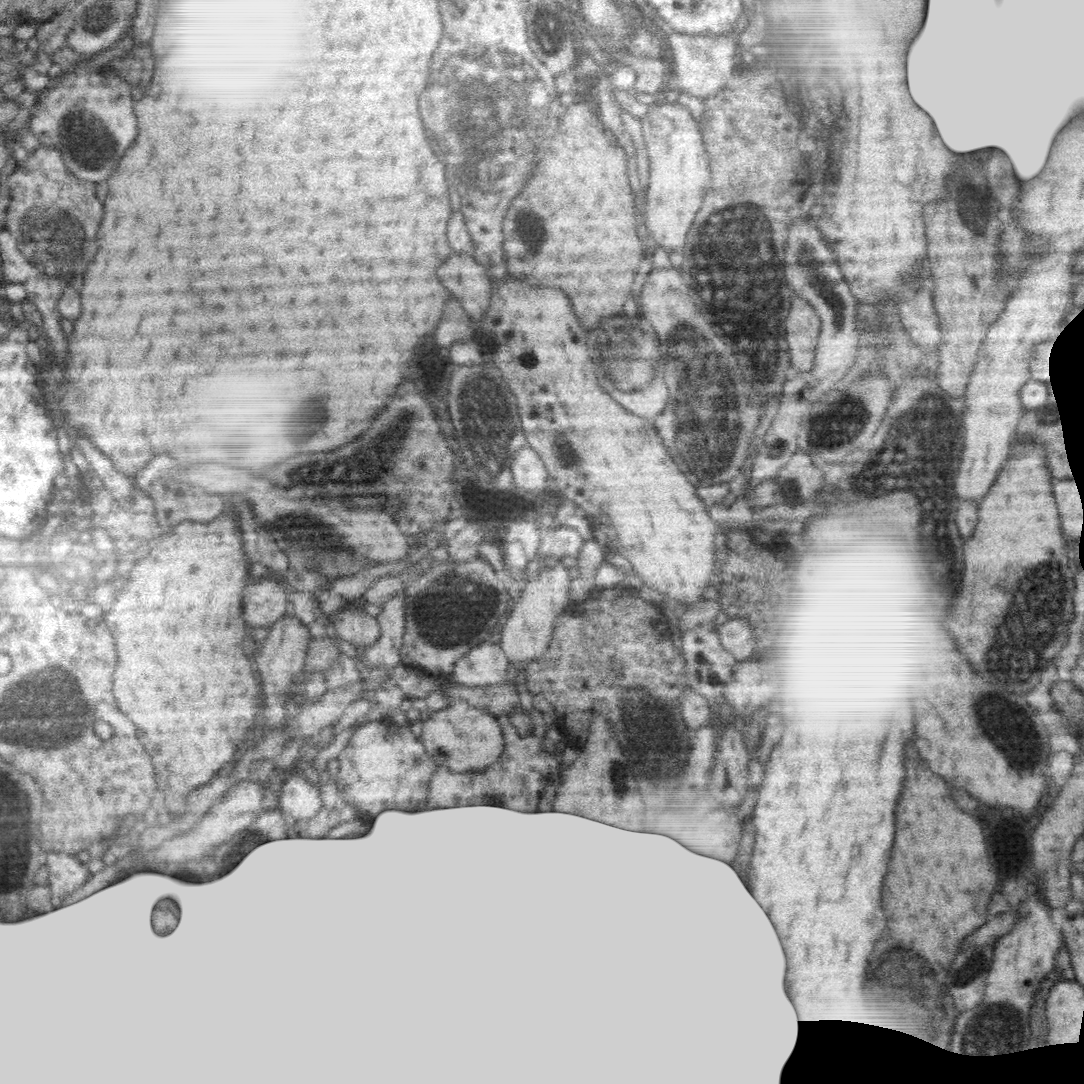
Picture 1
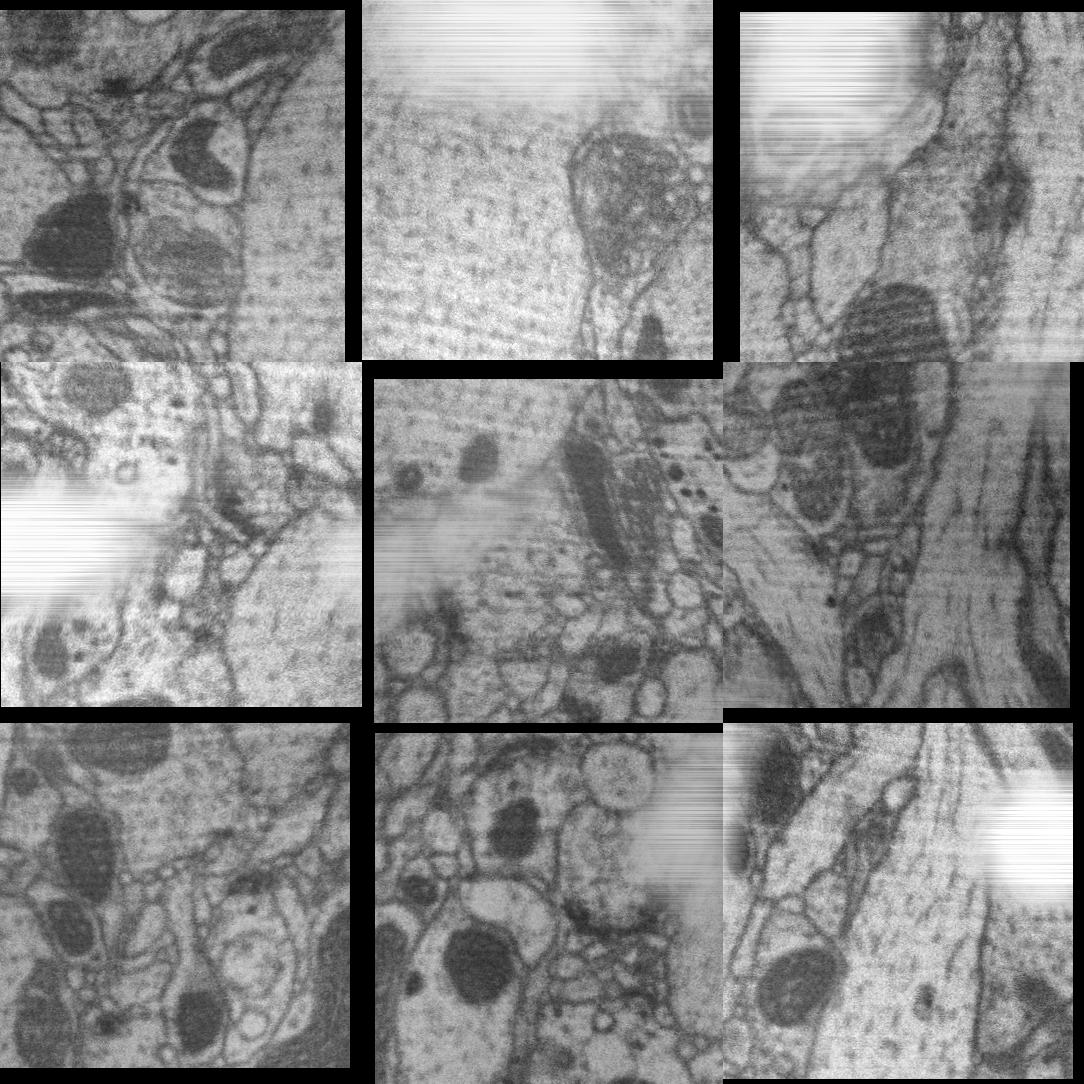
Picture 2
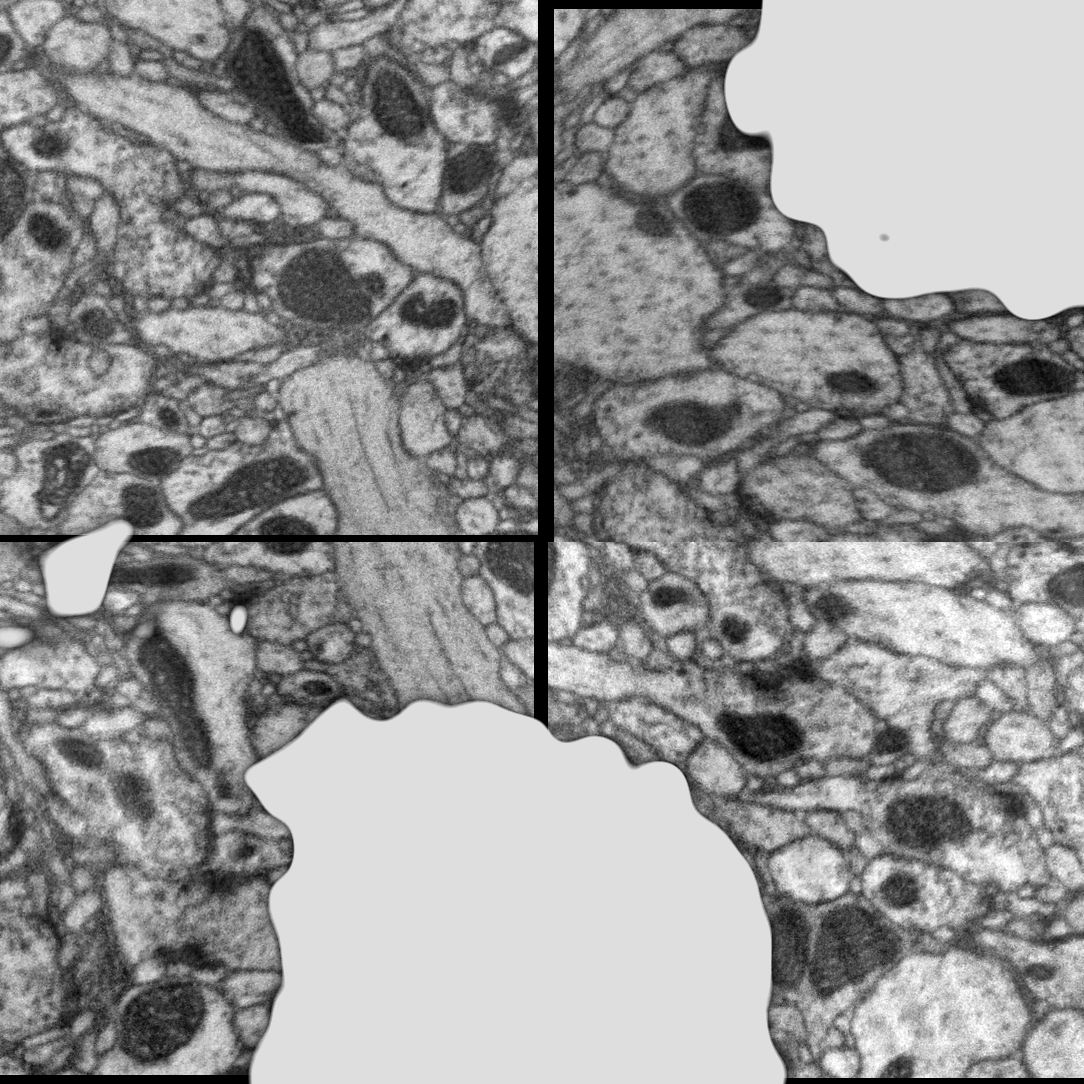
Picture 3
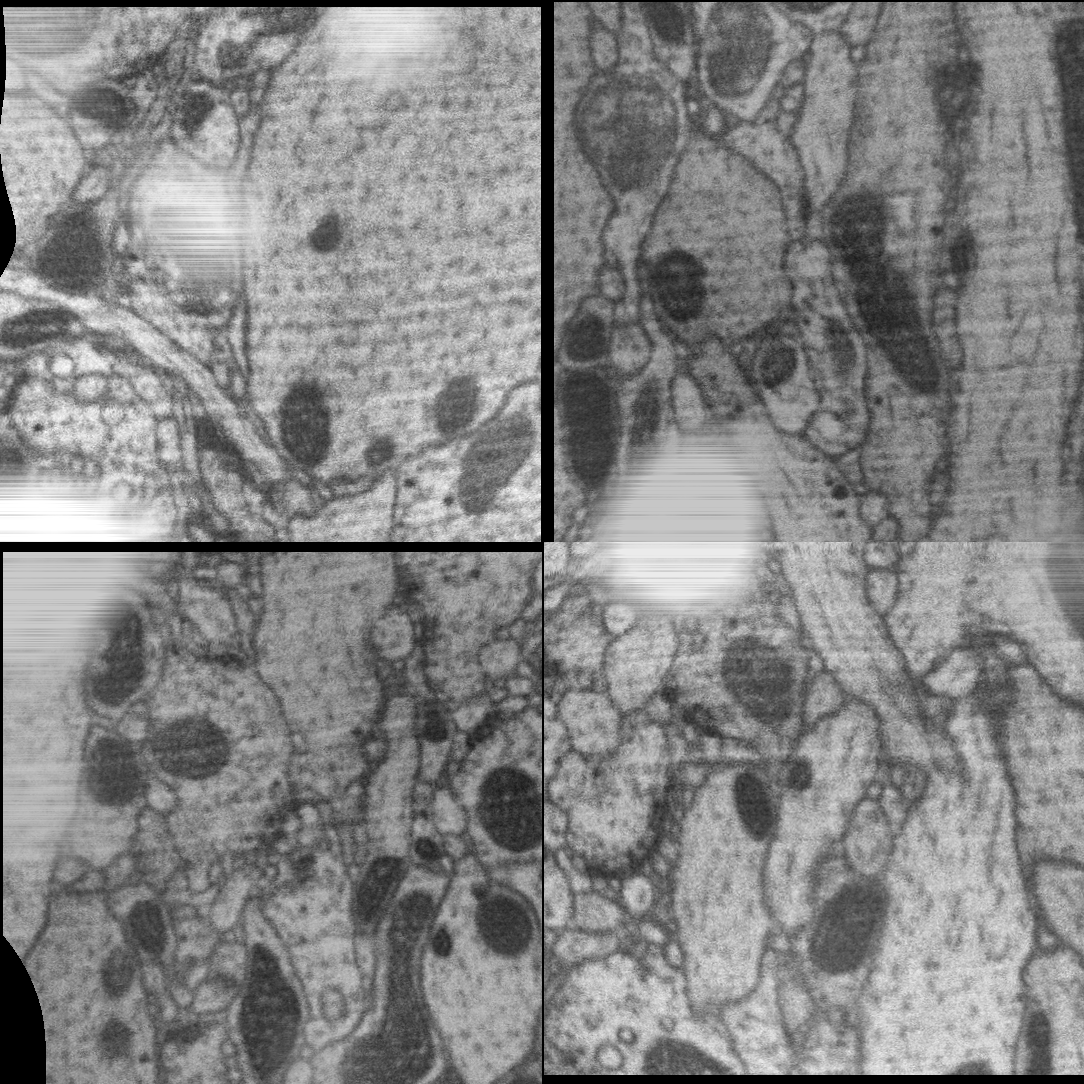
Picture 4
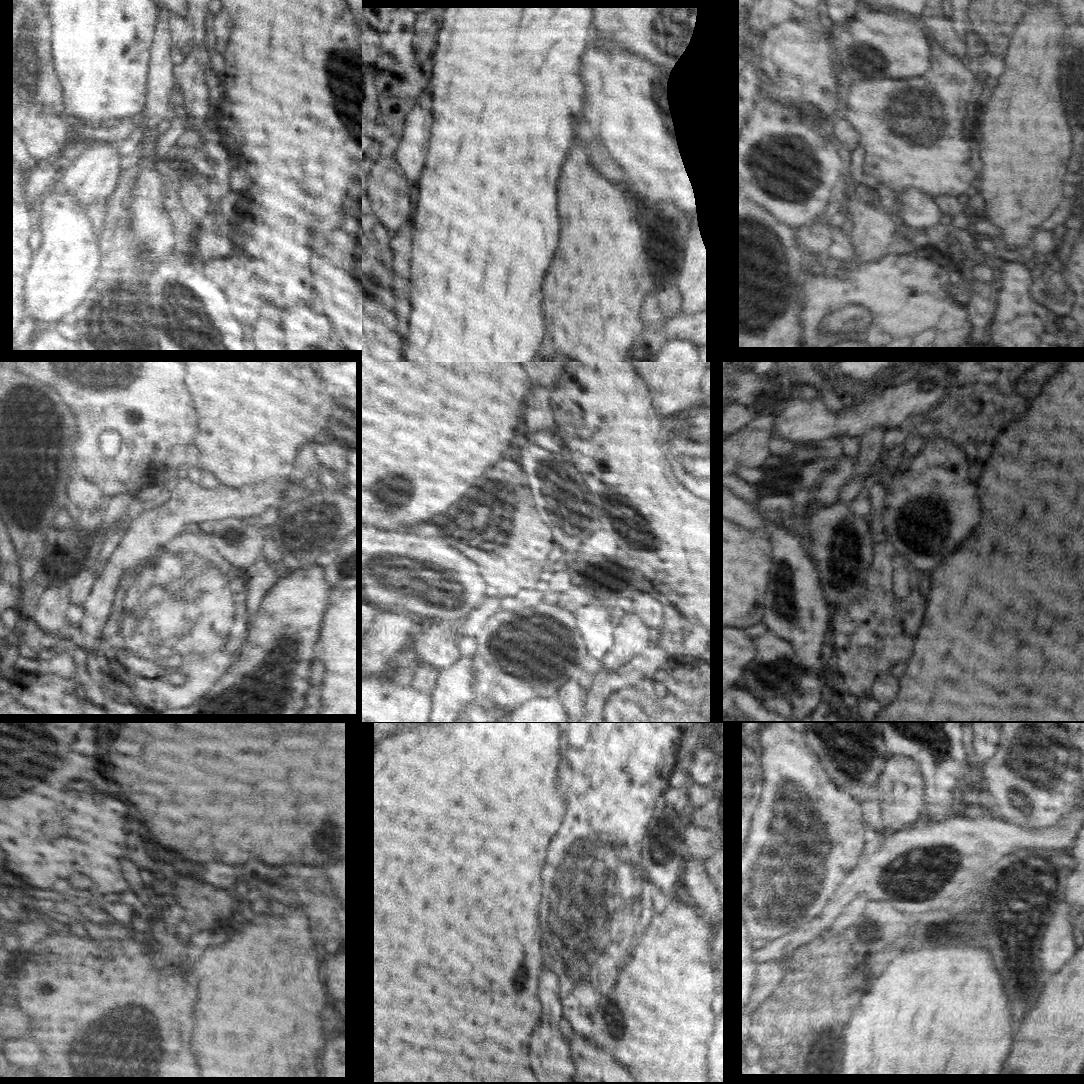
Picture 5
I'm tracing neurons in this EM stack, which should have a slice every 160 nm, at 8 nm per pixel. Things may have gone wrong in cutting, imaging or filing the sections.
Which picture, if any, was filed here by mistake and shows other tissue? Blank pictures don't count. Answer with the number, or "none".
3

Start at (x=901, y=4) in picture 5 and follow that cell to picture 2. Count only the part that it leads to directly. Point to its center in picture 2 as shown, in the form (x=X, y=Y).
(x=652, y=696)

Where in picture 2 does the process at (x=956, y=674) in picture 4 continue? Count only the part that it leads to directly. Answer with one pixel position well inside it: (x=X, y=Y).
(x=901, y=792)

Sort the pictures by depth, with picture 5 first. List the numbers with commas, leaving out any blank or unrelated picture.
5, 1, 2, 4

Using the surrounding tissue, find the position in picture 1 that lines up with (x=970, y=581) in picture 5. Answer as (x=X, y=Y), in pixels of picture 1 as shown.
(x=139, y=187)

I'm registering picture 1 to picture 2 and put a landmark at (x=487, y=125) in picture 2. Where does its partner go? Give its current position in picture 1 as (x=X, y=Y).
(x=338, y=91)

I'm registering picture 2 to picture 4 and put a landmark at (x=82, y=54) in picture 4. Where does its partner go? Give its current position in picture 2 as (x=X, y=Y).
(x=79, y=79)

